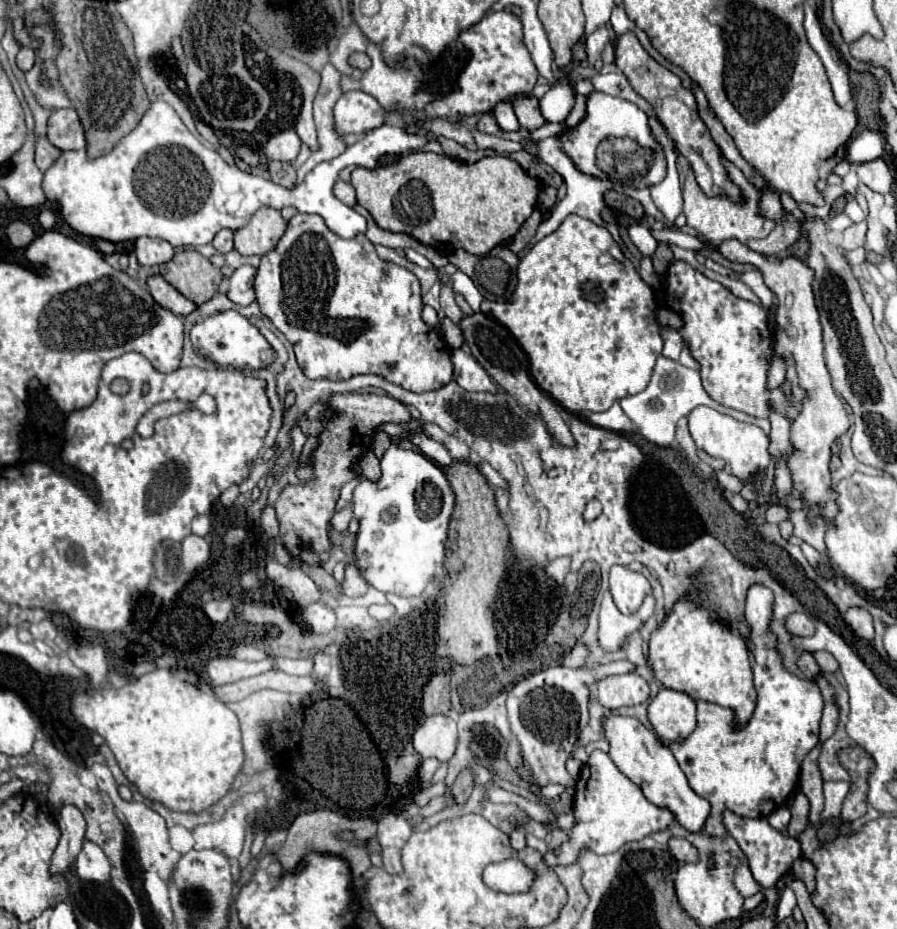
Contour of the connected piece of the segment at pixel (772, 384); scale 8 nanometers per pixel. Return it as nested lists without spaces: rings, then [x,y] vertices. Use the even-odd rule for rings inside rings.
[[[773,358],[771,360],[771,368],[769,368],[769,388],[777,388],[785,382],[785,358]]]

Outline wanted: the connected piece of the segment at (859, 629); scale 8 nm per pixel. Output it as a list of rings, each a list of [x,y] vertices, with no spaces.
[[[853,606],[845,612],[845,622],[853,628],[853,632],[865,640],[873,640],[873,618],[871,614],[865,610],[865,608],[859,608],[859,606]]]

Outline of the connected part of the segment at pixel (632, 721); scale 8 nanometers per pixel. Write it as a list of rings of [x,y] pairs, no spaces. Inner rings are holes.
[[[609,712],[603,718],[603,732],[605,732],[605,738],[609,742],[611,760],[617,764],[617,768],[629,780],[633,780],[643,790],[647,800],[651,800],[655,806],[669,808],[683,828],[687,828],[691,832],[701,832],[701,828],[703,828],[703,824],[711,812],[711,806],[705,798],[697,796],[691,790],[691,786],[689,786],[683,770],[679,768],[675,756],[657,738],[657,734],[653,730],[645,728],[637,718],[619,716],[613,712]]]

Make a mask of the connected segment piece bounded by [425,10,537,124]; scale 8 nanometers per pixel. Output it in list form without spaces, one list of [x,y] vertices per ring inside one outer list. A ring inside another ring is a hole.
[[[505,10],[487,12],[481,22],[459,34],[459,42],[469,52],[469,60],[461,68],[451,92],[445,92],[441,98],[425,106],[429,118],[443,118],[457,124],[475,114],[493,112],[499,102],[509,102],[517,96],[531,96],[537,82],[537,68],[523,44],[521,20],[515,14]]]

